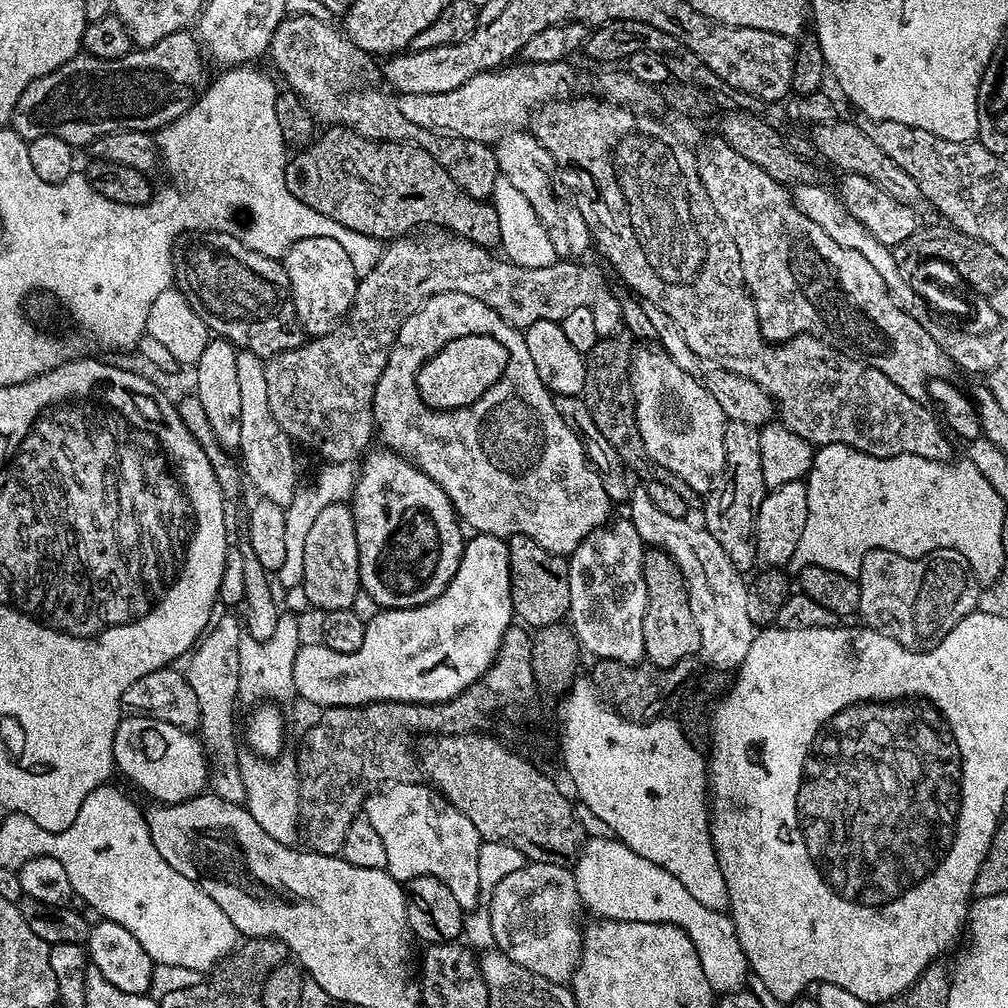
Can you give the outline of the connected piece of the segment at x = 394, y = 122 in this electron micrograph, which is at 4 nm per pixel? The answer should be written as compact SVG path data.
M292 14L280 23L274 30L272 41L268 47L268 52L272 60L276 63L278 71L284 75L284 80L289 89L300 95L305 106L313 117L321 125L339 126L351 128L360 136L374 141L398 141L400 143L413 143L419 145L435 158L442 166L455 184L464 192L476 199L489 199L492 194L493 184L499 176L495 149L489 144L478 142L476 139L452 136L448 133L428 131L424 127L416 126L414 122L409 122L403 117L402 111L398 110L395 97L386 90L384 92L374 88L354 88L352 86L352 72L362 72L370 61L369 53L354 46L344 35L339 27L331 28L333 25L327 20L319 20L307 14Z

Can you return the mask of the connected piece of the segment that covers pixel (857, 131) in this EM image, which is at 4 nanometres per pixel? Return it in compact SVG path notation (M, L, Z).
M840 118L826 124L812 124L810 130L812 130L812 144L820 151L821 158L829 160L834 167L841 168L839 170L841 173L858 174L862 178L870 178L899 204L915 205L921 199L914 178L906 174L893 159L888 158L885 151L864 134L856 122L847 124L843 118Z

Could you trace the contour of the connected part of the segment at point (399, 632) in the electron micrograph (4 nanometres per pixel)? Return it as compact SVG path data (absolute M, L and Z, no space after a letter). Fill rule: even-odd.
M476 534L465 543L464 557L460 560L458 570L454 574L454 578L450 578L446 590L442 590L442 594L438 594L438 598L413 608L385 608L377 611L376 615L367 620L366 638L362 638L362 646L358 646L358 650L354 650L354 654L335 654L330 647L326 647L325 644L319 642L313 642L313 644L303 643L298 649L299 657L312 657L308 660L308 680L299 683L298 692L304 695L306 703L317 704L317 709L320 710L330 707L358 707L361 704L377 704L383 700L398 702L399 704L445 704L446 701L455 698L457 692L465 692L471 684L476 683L481 676L486 674L486 670L494 662L496 651L500 648L506 630L512 623L514 623L514 613L512 611L510 558L508 557L507 543L498 536Z

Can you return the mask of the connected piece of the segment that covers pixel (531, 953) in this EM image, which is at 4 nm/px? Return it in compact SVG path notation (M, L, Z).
M526 862L522 866L522 870L514 870L514 874L506 874L506 878L502 878L502 882L498 882L498 886L494 886L494 890L490 894L492 900L486 904L486 911L490 914L490 926L494 926L494 945L499 951L506 954L506 958L510 958L518 966L522 966L526 970L530 970L534 974L538 974L542 978L546 978L551 984L567 985L571 981L574 970L580 961L580 946L582 943L582 924L576 921L576 911L581 911L582 905L580 895L576 889L576 883L572 877L572 872L563 864L538 864L535 862Z

